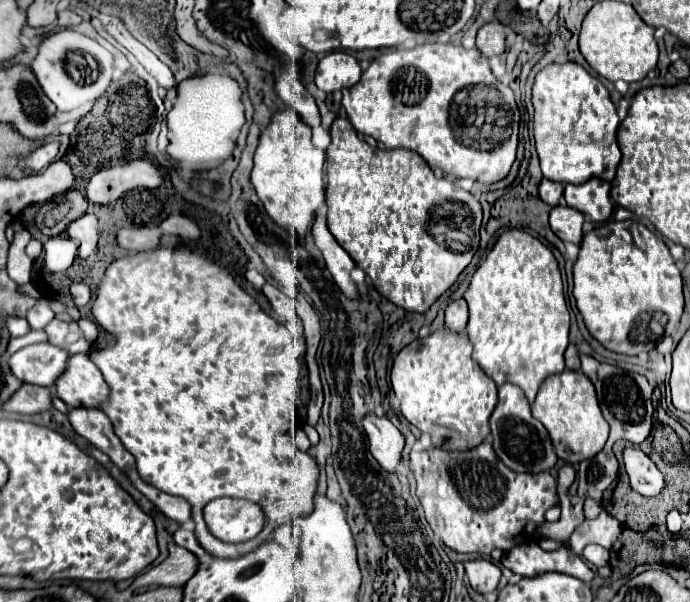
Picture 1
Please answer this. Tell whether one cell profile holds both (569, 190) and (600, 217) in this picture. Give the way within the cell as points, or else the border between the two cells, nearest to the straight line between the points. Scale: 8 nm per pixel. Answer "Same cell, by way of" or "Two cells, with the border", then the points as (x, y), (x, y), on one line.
Same cell, by way of (571, 200), (596, 215)

